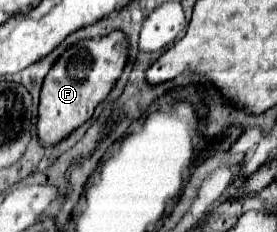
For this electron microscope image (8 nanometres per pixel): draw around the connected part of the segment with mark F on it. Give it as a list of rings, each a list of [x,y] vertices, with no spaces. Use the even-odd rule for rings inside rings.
[[[111,32],[109,36],[103,36],[101,40],[81,40],[77,42],[67,54],[63,54],[51,72],[47,74],[41,98],[39,98],[39,110],[37,110],[37,138],[43,148],[55,146],[61,140],[65,140],[73,130],[77,130],[81,124],[85,124],[99,102],[107,98],[111,92],[115,80],[121,76],[125,64],[127,64],[127,40],[121,32]]]

